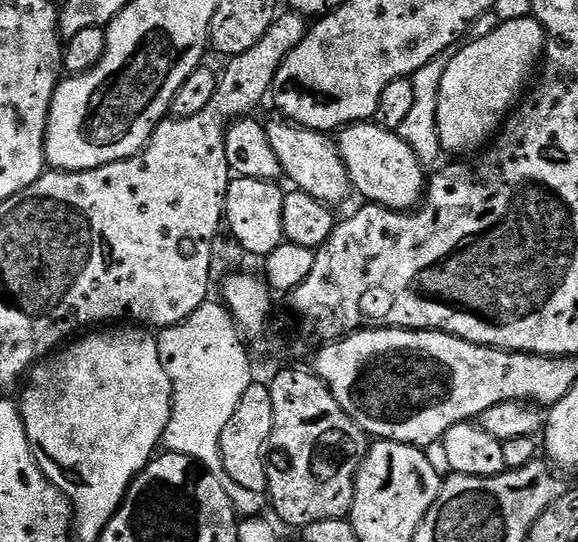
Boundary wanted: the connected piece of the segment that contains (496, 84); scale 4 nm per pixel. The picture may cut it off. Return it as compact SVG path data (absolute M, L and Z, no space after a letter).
M534 17L504 19L492 33L468 42L446 65L438 97L440 146L452 157L468 157L471 151L479 152L503 128L510 112L521 102L536 62L539 59L541 62L546 51L544 26Z

